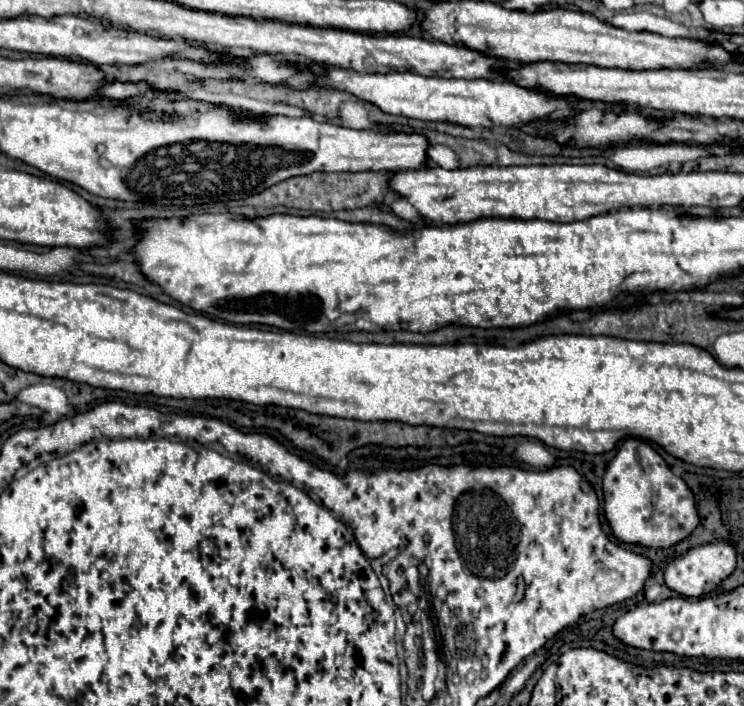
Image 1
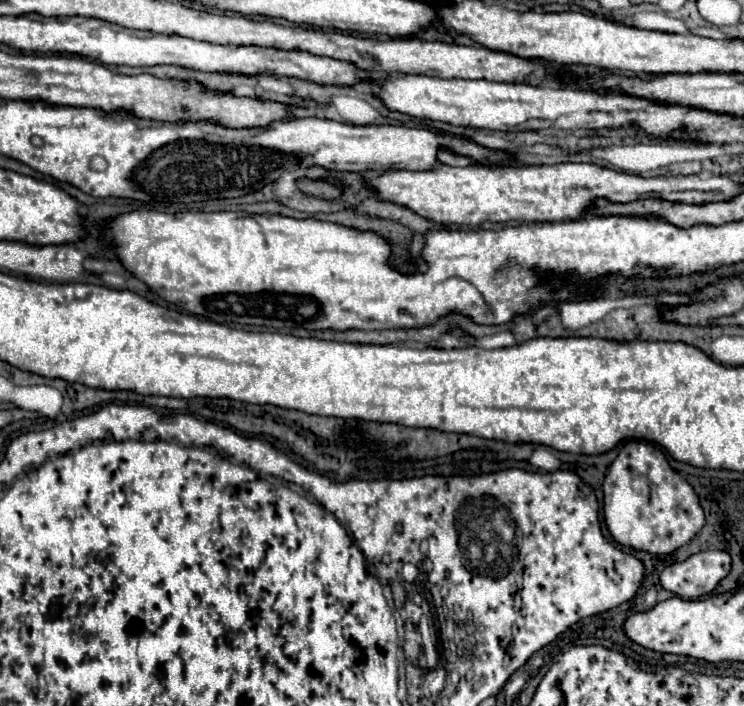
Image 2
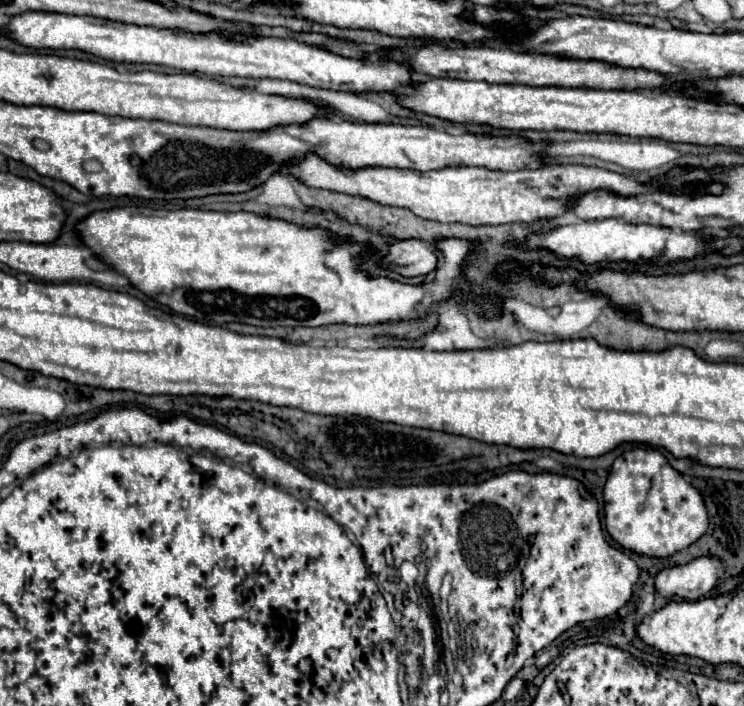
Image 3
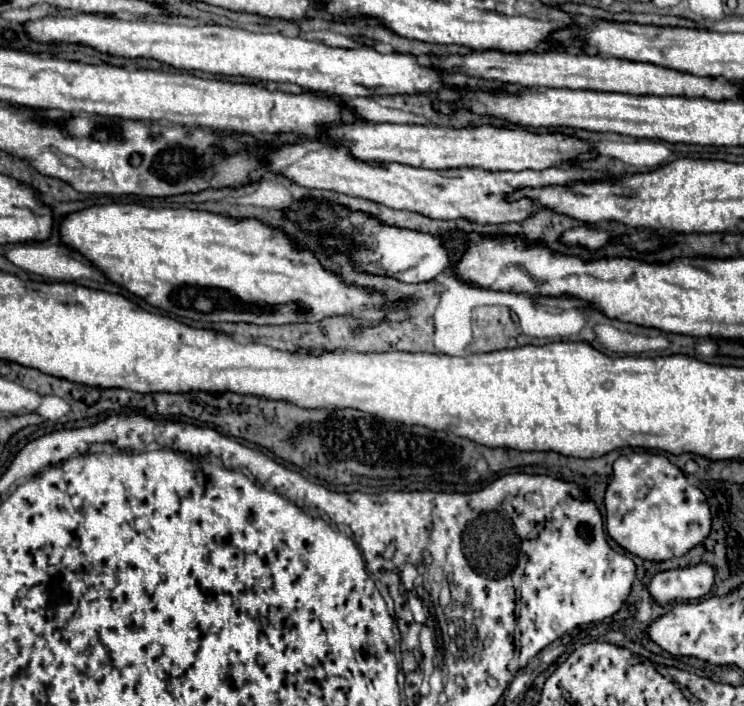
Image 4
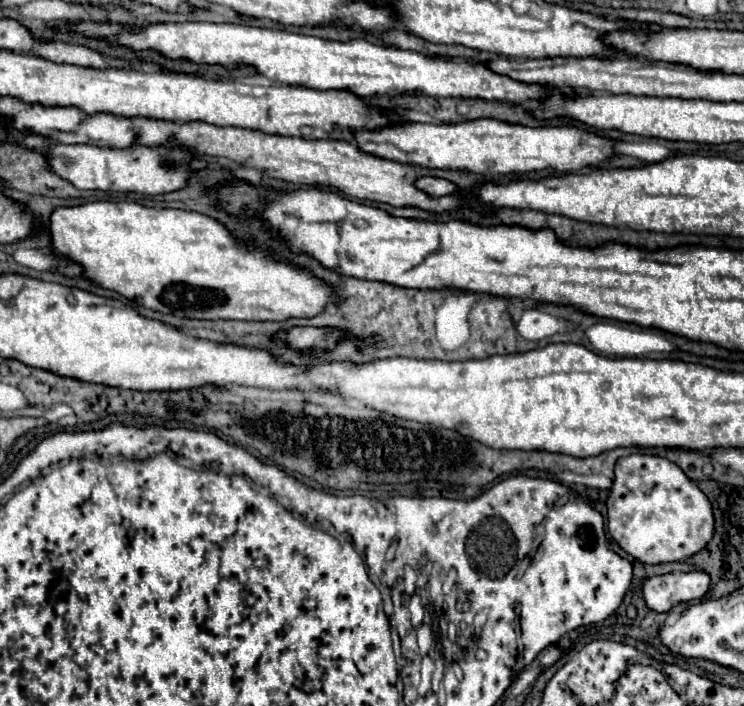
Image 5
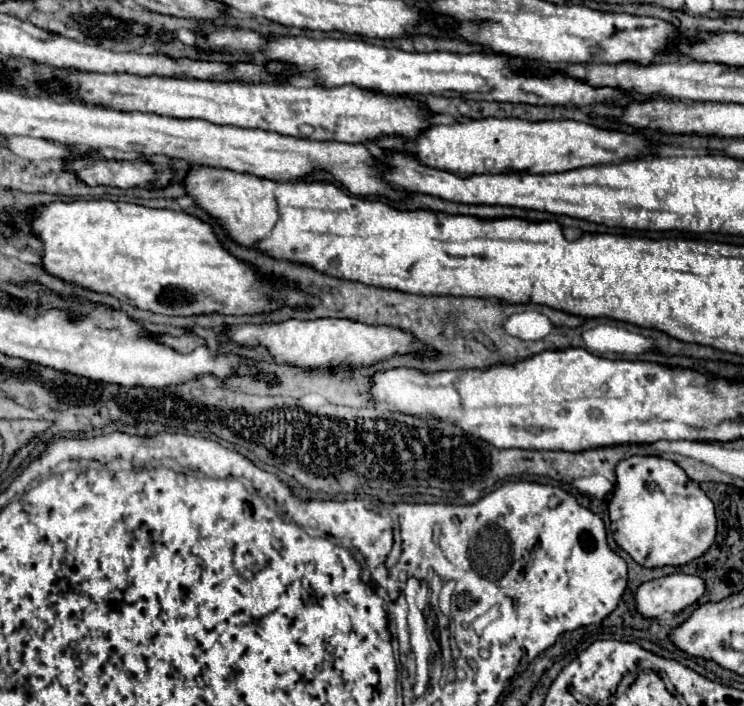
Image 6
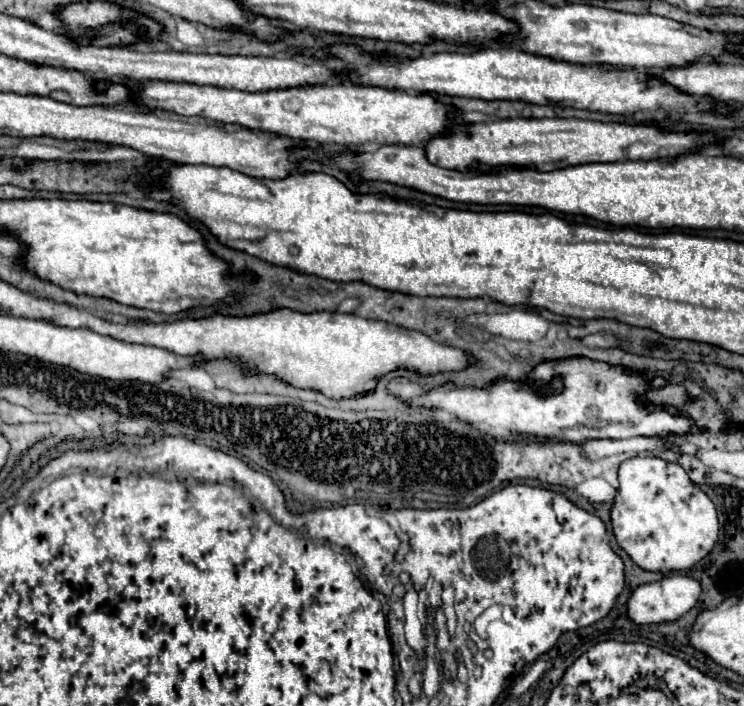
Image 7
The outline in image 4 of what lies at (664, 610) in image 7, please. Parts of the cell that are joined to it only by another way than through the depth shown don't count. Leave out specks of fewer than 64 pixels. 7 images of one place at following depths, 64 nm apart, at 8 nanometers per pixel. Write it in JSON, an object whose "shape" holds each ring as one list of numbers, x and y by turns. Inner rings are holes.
{"shape":[[698,564,682,570,658,572,648,584,648,592,658,606,668,606,670,602,698,600,710,592,712,584,714,570,708,564]]}

